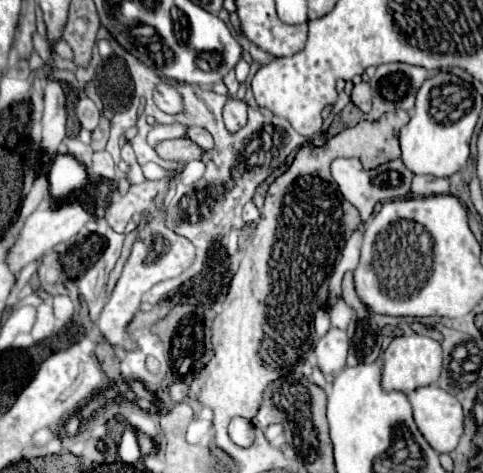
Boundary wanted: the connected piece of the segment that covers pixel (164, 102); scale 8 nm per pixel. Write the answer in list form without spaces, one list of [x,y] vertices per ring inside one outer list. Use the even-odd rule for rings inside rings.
[[[158,84],[154,90],[154,102],[164,114],[180,114],[184,112],[184,100],[180,92],[170,84]]]

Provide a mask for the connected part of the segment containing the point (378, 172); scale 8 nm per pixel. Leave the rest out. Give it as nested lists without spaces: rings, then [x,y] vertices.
[[[338,158],[332,162],[332,176],[340,188],[340,192],[344,194],[346,200],[350,200],[358,210],[360,210],[360,216],[362,220],[366,222],[372,212],[374,212],[374,206],[382,200],[394,200],[394,198],[402,198],[406,194],[410,194],[410,182],[412,182],[412,172],[404,166],[404,162],[398,158],[398,160],[390,160],[388,164],[382,164],[380,168],[374,168],[372,172],[364,170],[362,164],[356,160],[356,158]]]

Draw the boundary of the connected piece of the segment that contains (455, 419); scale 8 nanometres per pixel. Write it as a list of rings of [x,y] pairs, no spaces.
[[[432,384],[432,386],[422,386],[422,388],[412,390],[408,394],[408,400],[410,400],[412,408],[414,408],[416,426],[422,432],[422,436],[426,438],[426,442],[438,454],[450,454],[458,446],[460,436],[464,432],[464,410],[462,410],[462,404],[458,402],[458,398],[448,394],[440,386]]]

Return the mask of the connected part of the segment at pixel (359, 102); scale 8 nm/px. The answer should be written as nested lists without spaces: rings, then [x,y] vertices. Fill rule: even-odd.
[[[368,82],[356,84],[350,98],[352,98],[352,102],[354,102],[362,112],[370,112],[370,108],[372,108],[372,90],[370,90],[370,84],[368,84]]]

